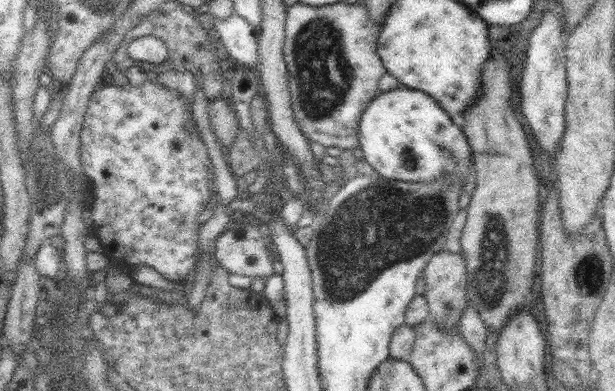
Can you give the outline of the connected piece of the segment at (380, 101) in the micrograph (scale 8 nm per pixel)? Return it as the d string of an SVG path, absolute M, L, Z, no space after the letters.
M403 85L401 91L393 89L385 95L381 93L369 103L369 107L360 117L358 132L362 158L368 161L381 177L387 179L429 183L440 178L441 173L449 171L455 175L452 180L459 182L463 187L465 177L469 173L472 150L463 128L453 123L451 118L428 93L421 90Z

